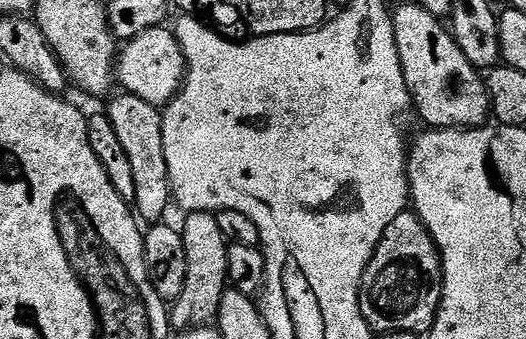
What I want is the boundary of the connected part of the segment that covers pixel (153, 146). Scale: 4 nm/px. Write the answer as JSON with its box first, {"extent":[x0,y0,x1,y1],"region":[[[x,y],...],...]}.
{"extent":[107,94,173,225],"region":[[[114,94],[108,100],[110,103],[107,114],[111,125],[115,125],[115,133],[118,134],[123,149],[127,149],[127,157],[131,160],[131,170],[135,176],[135,197],[131,203],[136,214],[146,224],[156,225],[166,218],[165,214],[173,203],[173,190],[167,173],[167,153],[163,153],[162,112],[155,105],[143,101],[143,97],[120,94]]]}

